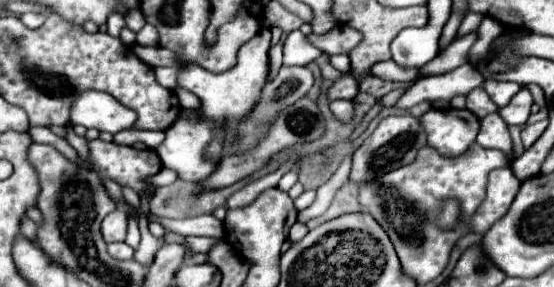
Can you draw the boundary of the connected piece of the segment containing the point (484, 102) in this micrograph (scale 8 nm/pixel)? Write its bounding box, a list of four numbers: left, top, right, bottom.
[467,88,499,118]

